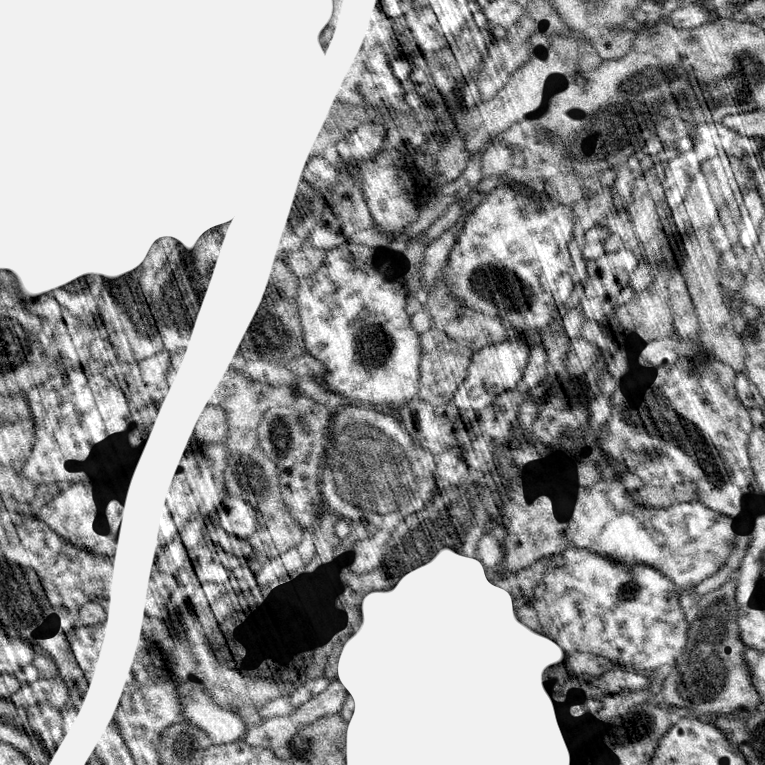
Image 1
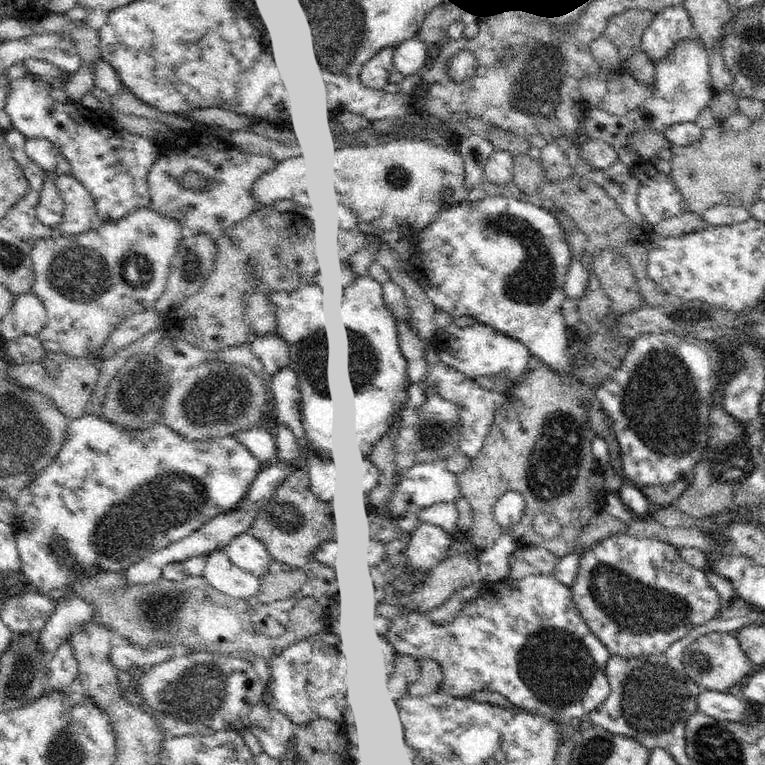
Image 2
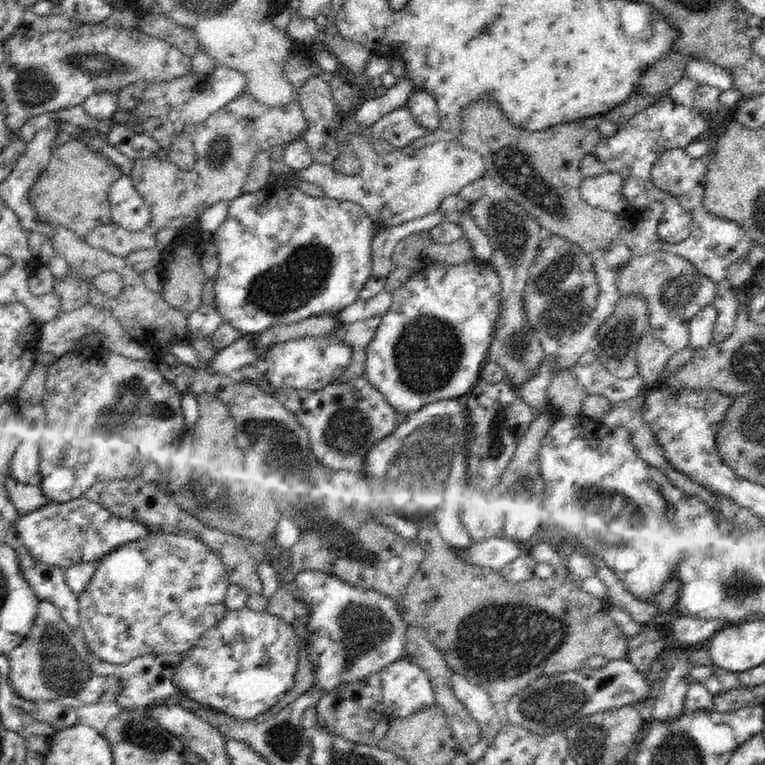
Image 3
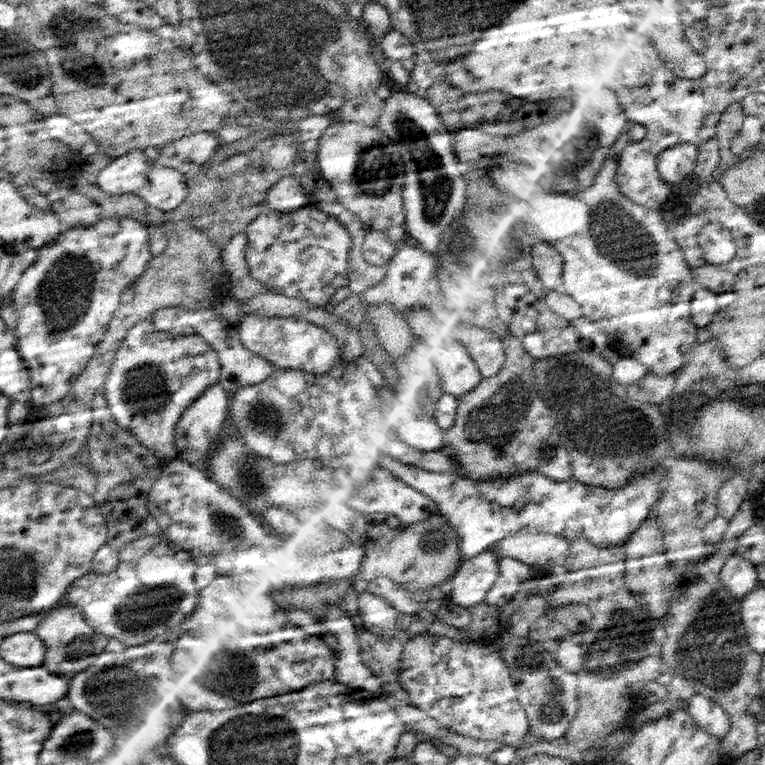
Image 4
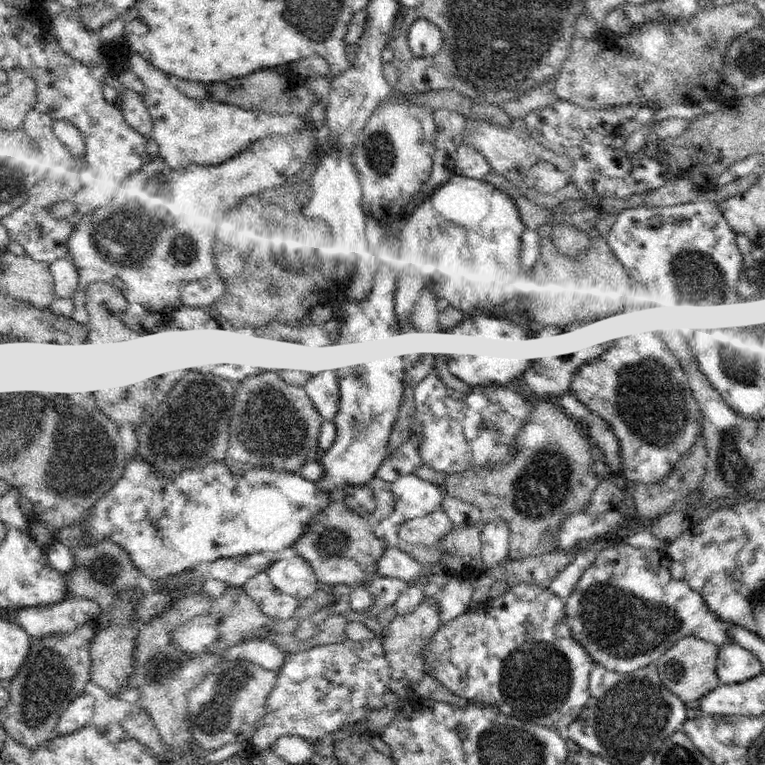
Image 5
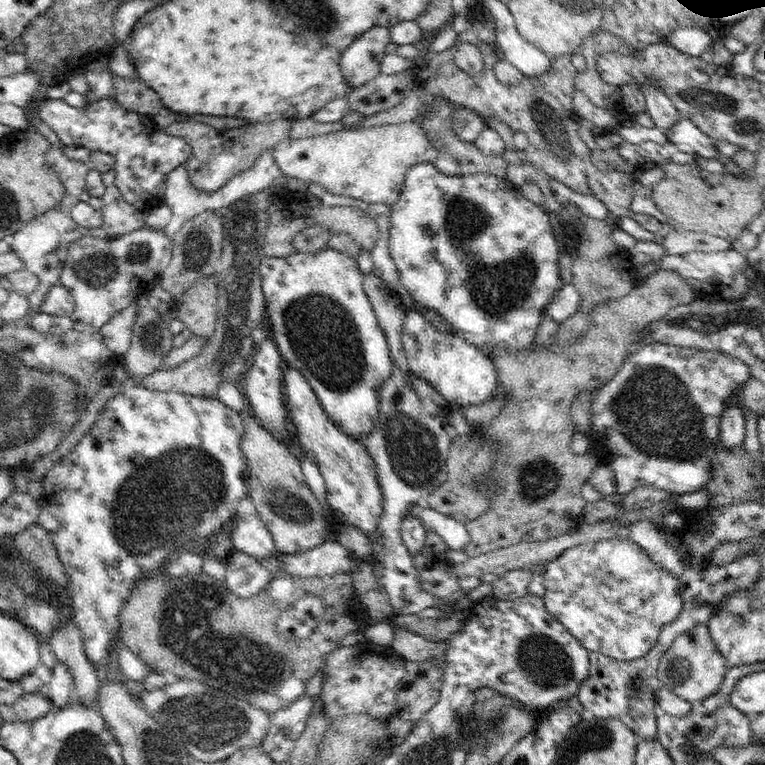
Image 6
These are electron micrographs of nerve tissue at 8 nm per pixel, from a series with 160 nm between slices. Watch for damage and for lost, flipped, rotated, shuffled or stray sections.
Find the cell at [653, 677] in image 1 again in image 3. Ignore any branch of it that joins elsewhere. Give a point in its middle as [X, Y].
[191, 731]

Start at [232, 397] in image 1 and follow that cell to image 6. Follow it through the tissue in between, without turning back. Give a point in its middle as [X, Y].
[293, 513]

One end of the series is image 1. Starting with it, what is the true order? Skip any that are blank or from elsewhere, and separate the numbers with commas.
1, 3, 6, 2, 5, 4

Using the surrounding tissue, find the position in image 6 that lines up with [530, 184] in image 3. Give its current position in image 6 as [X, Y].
[235, 170]

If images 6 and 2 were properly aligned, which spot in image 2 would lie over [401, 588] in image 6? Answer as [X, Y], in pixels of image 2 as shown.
[411, 577]

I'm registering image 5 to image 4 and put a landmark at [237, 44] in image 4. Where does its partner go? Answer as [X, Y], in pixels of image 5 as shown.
[522, 23]

